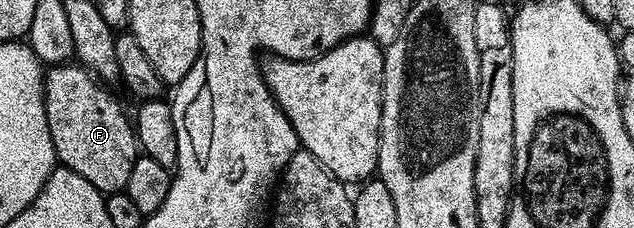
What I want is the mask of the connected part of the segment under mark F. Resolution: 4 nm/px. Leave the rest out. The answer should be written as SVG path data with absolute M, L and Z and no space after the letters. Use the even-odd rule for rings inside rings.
M66 62L50 67L45 72L45 109L47 110L47 126L51 130L51 142L55 146L58 161L64 167L75 170L91 186L101 193L123 192L127 186L127 178L131 178L131 166L135 166L139 149L137 133L133 131L130 117L125 117L121 104L108 92L106 85L98 80L76 62Z

